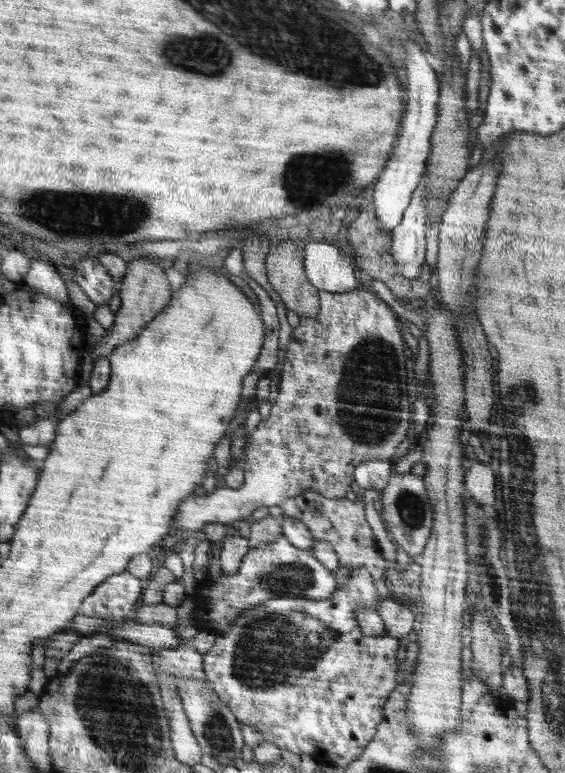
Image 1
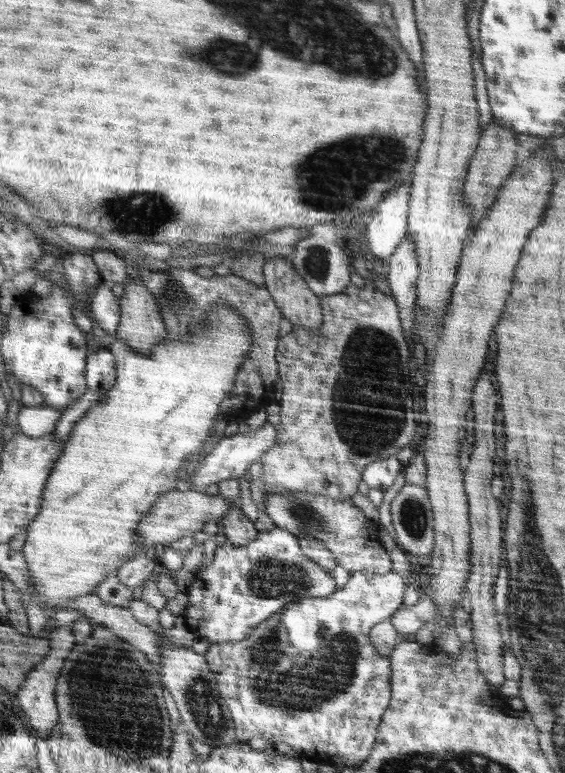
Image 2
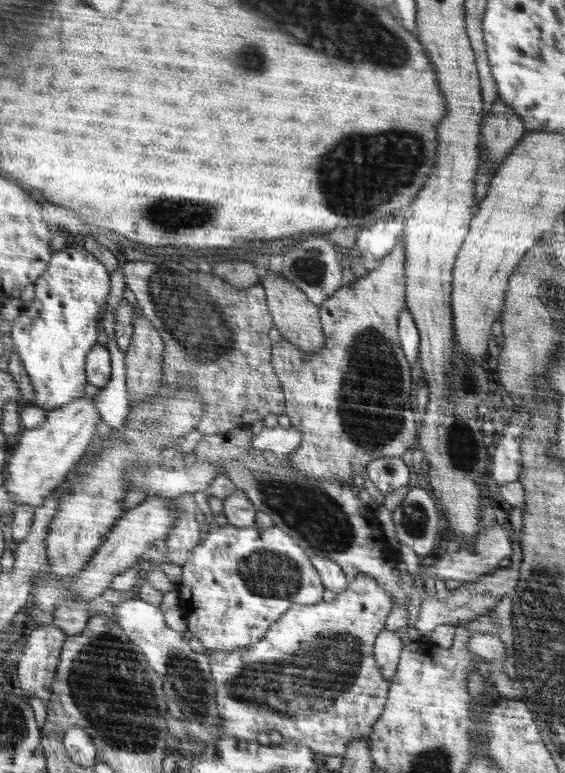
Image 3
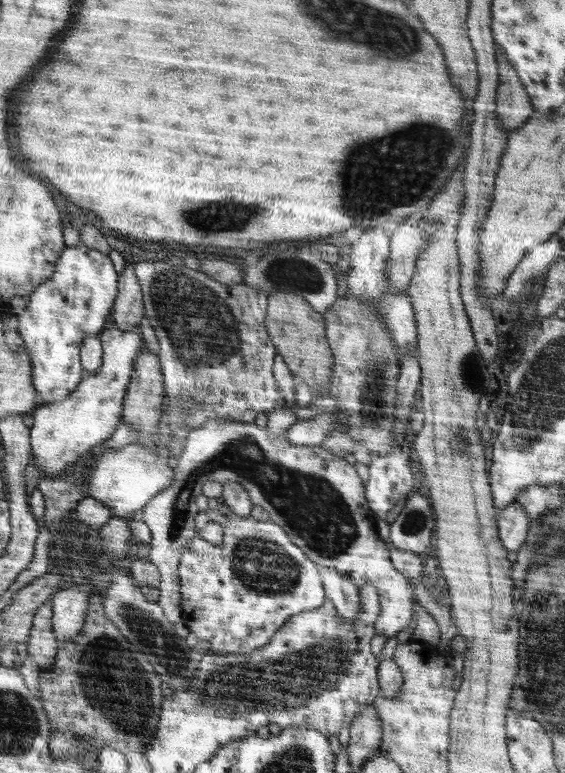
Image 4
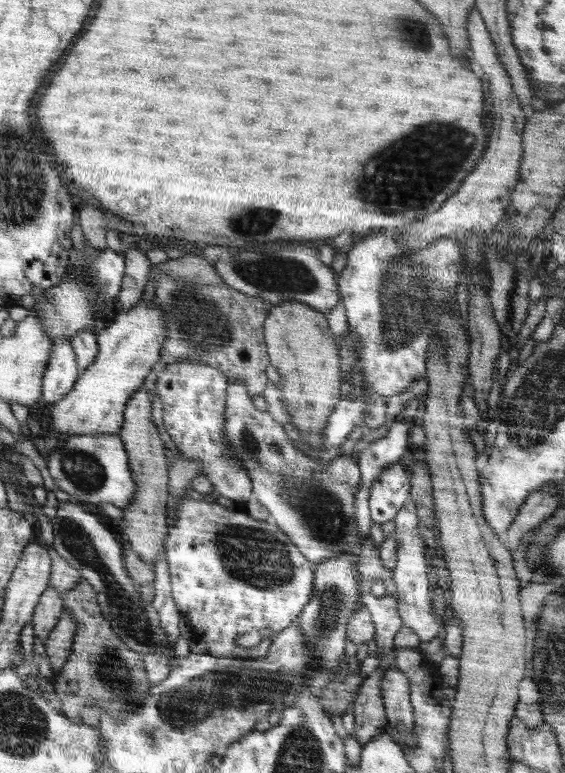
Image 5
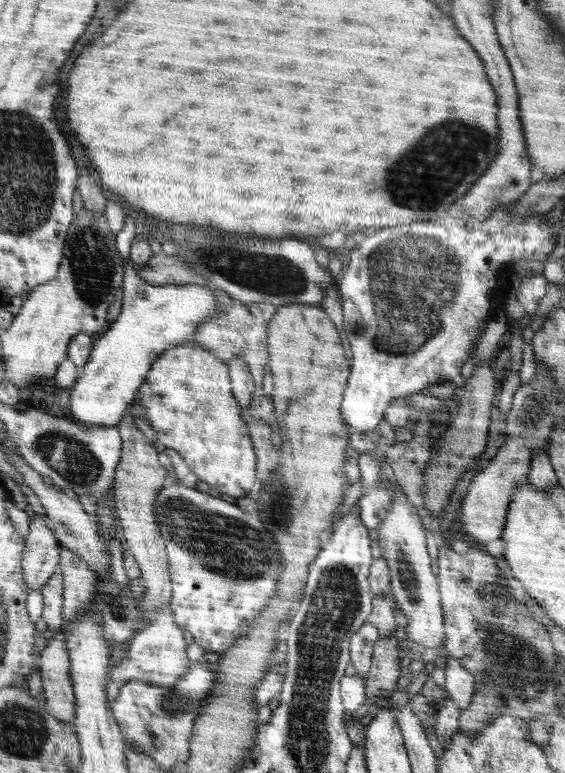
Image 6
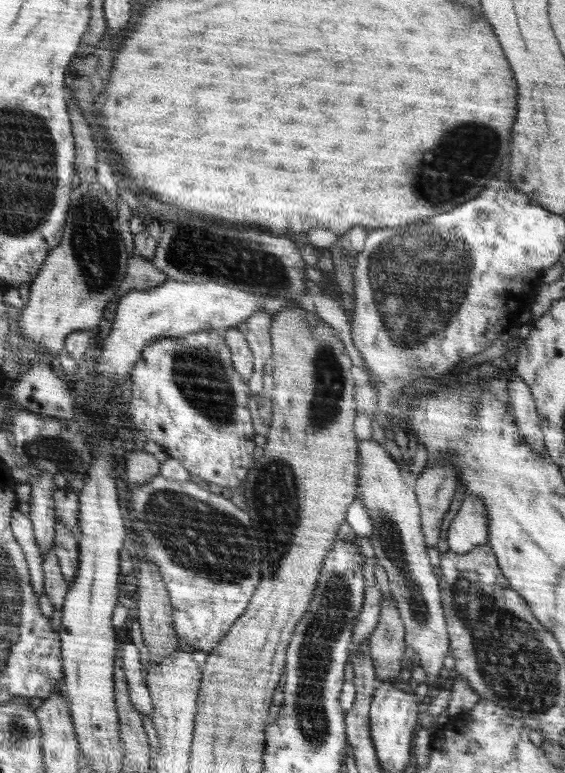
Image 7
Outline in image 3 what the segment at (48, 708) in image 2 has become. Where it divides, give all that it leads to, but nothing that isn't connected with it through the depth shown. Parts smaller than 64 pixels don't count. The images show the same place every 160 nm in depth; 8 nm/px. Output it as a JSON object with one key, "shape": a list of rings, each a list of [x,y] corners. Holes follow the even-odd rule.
{"shape":[[[41,624],[27,637],[17,664],[14,678],[20,682],[26,697],[39,698],[47,707],[53,697],[55,674],[58,672],[59,658],[62,656],[63,646],[69,636],[53,624]]]}

